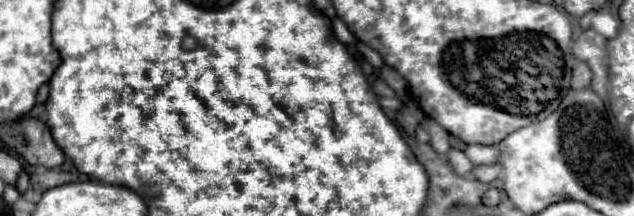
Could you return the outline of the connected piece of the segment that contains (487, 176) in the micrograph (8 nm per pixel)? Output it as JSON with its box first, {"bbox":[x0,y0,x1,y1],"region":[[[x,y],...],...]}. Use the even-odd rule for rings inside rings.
{"bbox":[474,162,502,182],"region":[[[496,162],[496,164],[488,164],[488,166],[476,166],[474,170],[474,176],[480,180],[480,182],[494,182],[496,178],[500,178],[502,174],[502,164]]]}

